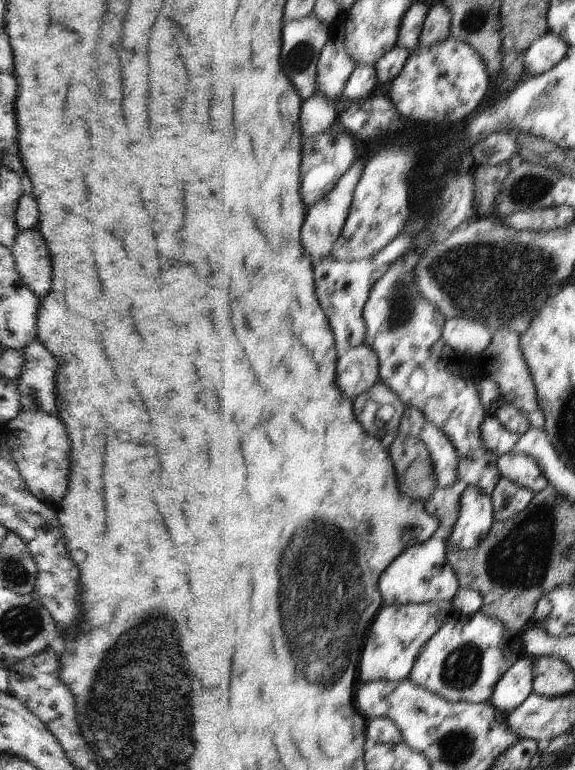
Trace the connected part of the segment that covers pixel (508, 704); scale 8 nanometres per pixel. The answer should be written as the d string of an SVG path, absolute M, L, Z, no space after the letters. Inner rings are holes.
M526 655L503 674L490 700L490 704L495 706L496 710L505 715L510 714L531 696L535 672L532 670L532 664L534 657Z

